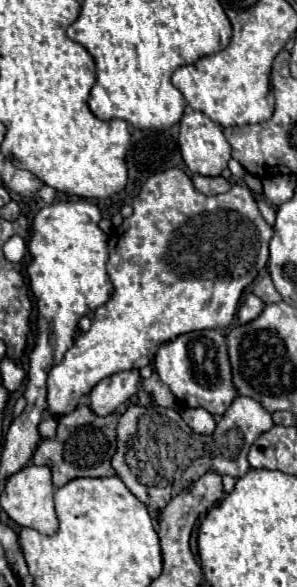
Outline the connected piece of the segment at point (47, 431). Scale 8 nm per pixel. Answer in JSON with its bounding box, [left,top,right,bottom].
[39,414,61,438]

